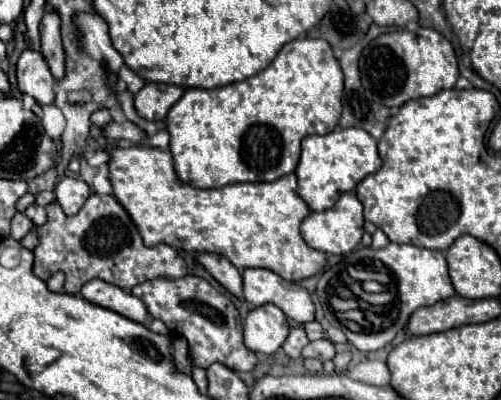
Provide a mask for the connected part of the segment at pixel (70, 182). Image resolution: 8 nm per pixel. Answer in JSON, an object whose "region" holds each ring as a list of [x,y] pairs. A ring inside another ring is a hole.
{"region":[[[65,175],[55,187],[55,197],[67,215],[75,215],[91,195],[91,187],[81,177]]]}

